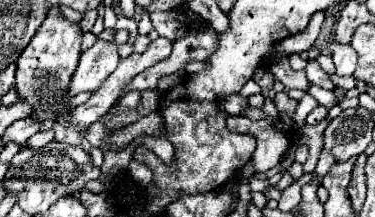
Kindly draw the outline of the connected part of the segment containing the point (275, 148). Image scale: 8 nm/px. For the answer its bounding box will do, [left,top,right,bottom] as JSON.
[226,116,290,172]

